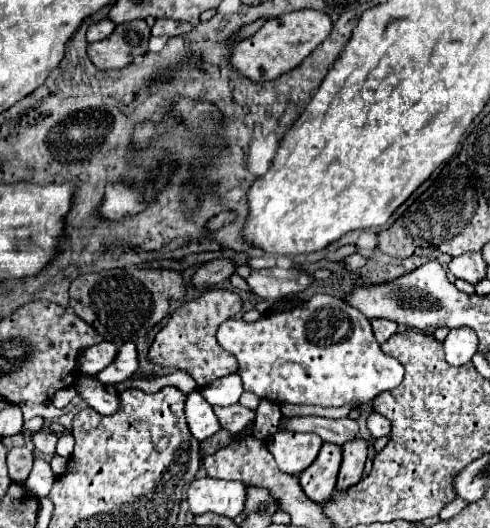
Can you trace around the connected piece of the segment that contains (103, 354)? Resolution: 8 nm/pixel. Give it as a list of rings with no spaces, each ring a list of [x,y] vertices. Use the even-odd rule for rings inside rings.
[[[100,342],[100,344],[90,346],[88,350],[82,352],[82,356],[78,360],[78,368],[80,368],[80,372],[96,374],[102,368],[106,368],[116,358],[116,354],[118,354],[116,344],[112,344],[112,342]]]

